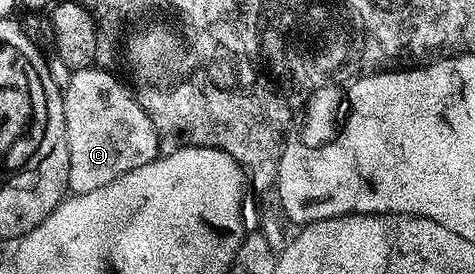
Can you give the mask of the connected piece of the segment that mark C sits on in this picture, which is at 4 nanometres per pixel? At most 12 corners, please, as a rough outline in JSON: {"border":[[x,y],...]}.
{"border":[[98,66],[62,89],[67,187],[89,194],[160,155],[134,95]]}

